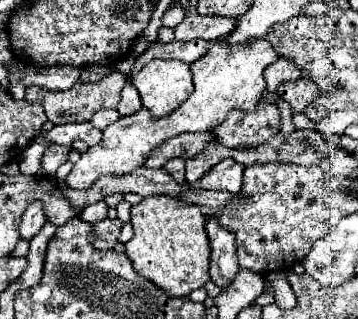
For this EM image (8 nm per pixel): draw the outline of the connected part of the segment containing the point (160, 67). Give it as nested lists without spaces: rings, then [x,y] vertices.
[[[150,60],[132,84],[154,118],[172,114],[194,90],[190,66],[180,60]]]

